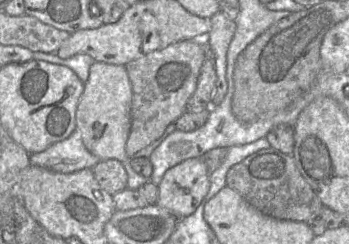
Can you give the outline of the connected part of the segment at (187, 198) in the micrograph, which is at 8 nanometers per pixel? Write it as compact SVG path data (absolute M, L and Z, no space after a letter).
M190 158L167 170L155 204L181 219L197 209L209 189L210 171L203 159Z

